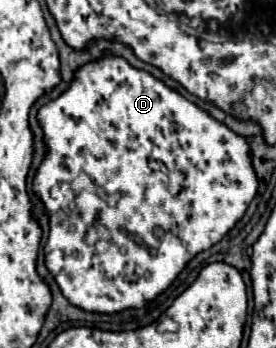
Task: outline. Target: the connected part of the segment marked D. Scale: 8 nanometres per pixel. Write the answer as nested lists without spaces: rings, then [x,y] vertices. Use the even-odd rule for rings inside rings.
[[[107,54],[99,62],[85,64],[83,68],[79,68],[75,78],[73,78],[73,82],[71,82],[71,86],[57,100],[51,100],[49,104],[45,104],[39,110],[37,116],[39,116],[39,124],[41,124],[43,132],[45,132],[47,146],[49,146],[49,154],[43,160],[43,164],[39,166],[39,170],[37,170],[35,178],[33,178],[33,190],[43,200],[45,208],[49,212],[49,226],[51,226],[49,228],[49,240],[45,244],[45,264],[51,270],[51,274],[55,276],[63,296],[73,306],[79,306],[83,310],[113,314],[113,312],[119,312],[119,310],[125,310],[125,308],[141,308],[147,300],[153,300],[157,294],[161,294],[173,282],[173,278],[185,268],[189,258],[193,258],[201,250],[207,250],[209,246],[219,242],[235,226],[235,222],[245,214],[249,202],[253,200],[253,196],[257,192],[257,176],[253,174],[253,166],[249,162],[249,140],[233,134],[229,128],[225,128],[221,122],[217,122],[211,116],[207,116],[193,102],[189,102],[187,98],[183,98],[175,90],[167,88],[163,82],[153,78],[149,72],[135,70],[123,58],[113,58],[113,56]],[[151,160],[163,162],[167,166],[167,170],[179,170],[185,176],[177,196],[169,194],[167,176],[163,176],[161,172],[153,172],[149,168]],[[79,174],[87,174],[93,180],[97,190],[93,190],[93,192],[87,192],[87,190],[75,192],[71,188],[71,180],[75,180]],[[89,234],[97,234],[97,238],[93,238],[93,242],[89,242]]]

